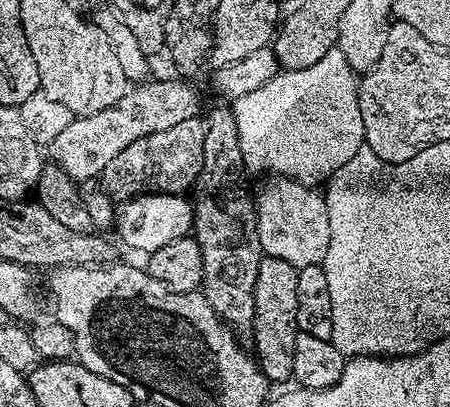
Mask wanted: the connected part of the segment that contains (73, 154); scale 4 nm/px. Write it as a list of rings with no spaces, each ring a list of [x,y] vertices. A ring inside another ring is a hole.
[[[184,78],[157,79],[154,83],[141,81],[130,86],[125,96],[111,109],[103,109],[99,113],[76,116],[53,143],[48,144],[47,155],[58,167],[62,167],[67,174],[85,185],[88,179],[96,180],[139,137],[151,137],[151,133],[163,133],[183,121],[191,121],[197,114],[197,106],[201,99],[192,87],[192,82]]]

